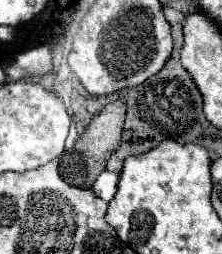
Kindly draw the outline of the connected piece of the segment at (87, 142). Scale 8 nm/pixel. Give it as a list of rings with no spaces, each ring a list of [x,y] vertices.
[[[118,98],[110,104],[106,104],[98,114],[94,114],[92,122],[88,128],[78,136],[72,152],[68,152],[62,162],[60,162],[60,176],[64,182],[74,184],[78,188],[90,188],[98,174],[106,168],[106,160],[110,154],[120,146],[120,136],[122,136],[122,126],[124,126],[124,98]]]

